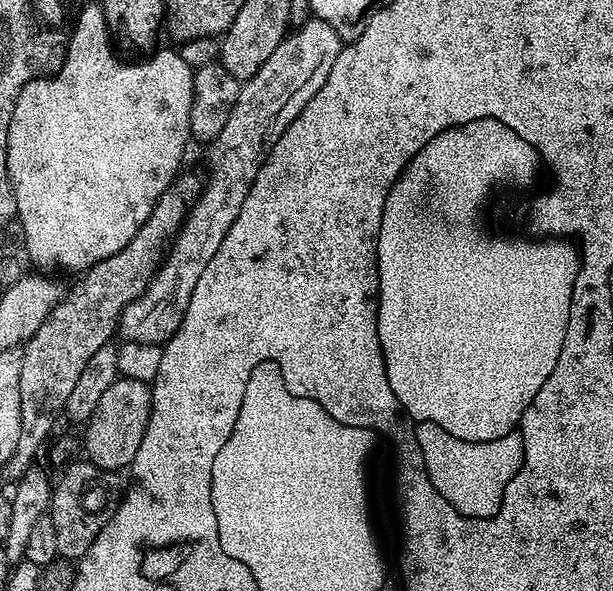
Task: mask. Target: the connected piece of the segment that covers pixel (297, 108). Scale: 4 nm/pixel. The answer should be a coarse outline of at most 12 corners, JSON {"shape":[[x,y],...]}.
{"shape":[[310,18],[241,83],[124,340],[163,346],[274,142],[341,47]]}

